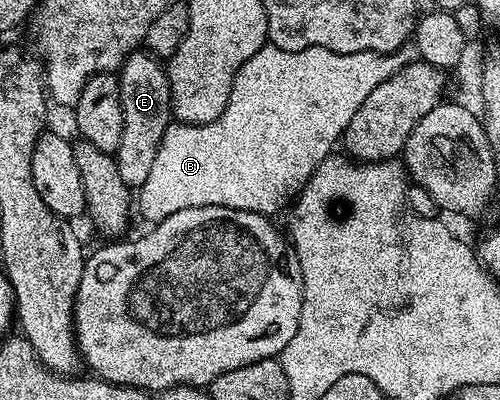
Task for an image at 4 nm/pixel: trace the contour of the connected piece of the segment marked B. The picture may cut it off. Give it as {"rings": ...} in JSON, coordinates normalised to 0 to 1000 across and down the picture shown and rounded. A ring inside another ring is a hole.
{"rings":[[[824,105],[808,113],[804,138],[766,130],[684,135],[650,120],[574,130],[530,108],[516,135],[476,175],[460,225],[460,255],[436,300],[418,310],[338,310],[324,335],[316,385],[308,385],[308,415],[300,415],[300,435],[276,475],[278,538],[282,530],[292,548],[304,550],[296,555],[318,555],[340,545],[340,535],[356,535],[356,525],[444,515],[550,543],[550,530],[568,508],[574,513],[608,473],[632,418],[666,388],[670,370],[664,368],[682,358],[692,315],[700,315],[700,295],[708,295],[716,265],[732,255],[740,225],[804,175],[812,153],[832,148],[832,113]]]}

